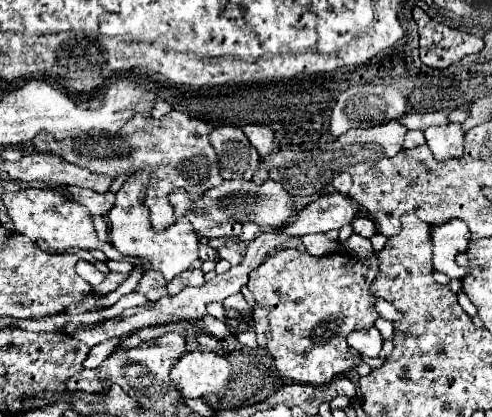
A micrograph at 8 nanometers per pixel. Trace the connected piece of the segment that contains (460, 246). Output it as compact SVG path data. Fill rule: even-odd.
M454 219L446 225L432 227L432 241L434 241L434 269L448 275L450 279L462 281L466 277L466 269L458 267L456 255L466 253L470 243L470 229L464 221Z

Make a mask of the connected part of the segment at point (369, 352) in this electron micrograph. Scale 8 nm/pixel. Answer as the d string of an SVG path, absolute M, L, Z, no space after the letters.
M376 327L362 329L358 333L350 333L350 337L348 337L348 345L366 357L378 357L382 343L384 343L384 339Z

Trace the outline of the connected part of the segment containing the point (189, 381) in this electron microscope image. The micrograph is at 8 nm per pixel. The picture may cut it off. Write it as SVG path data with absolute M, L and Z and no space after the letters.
M192 351L192 353L184 353L178 359L178 363L170 369L170 379L178 385L182 397L204 397L208 393L222 391L230 383L230 379L232 379L232 365L228 363L228 359L224 355Z

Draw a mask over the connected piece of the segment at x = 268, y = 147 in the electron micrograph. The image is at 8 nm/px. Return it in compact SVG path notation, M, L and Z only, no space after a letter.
M244 125L242 131L248 137L248 141L258 149L258 153L262 157L266 157L272 151L274 133L270 131L270 127L266 127L266 125Z

